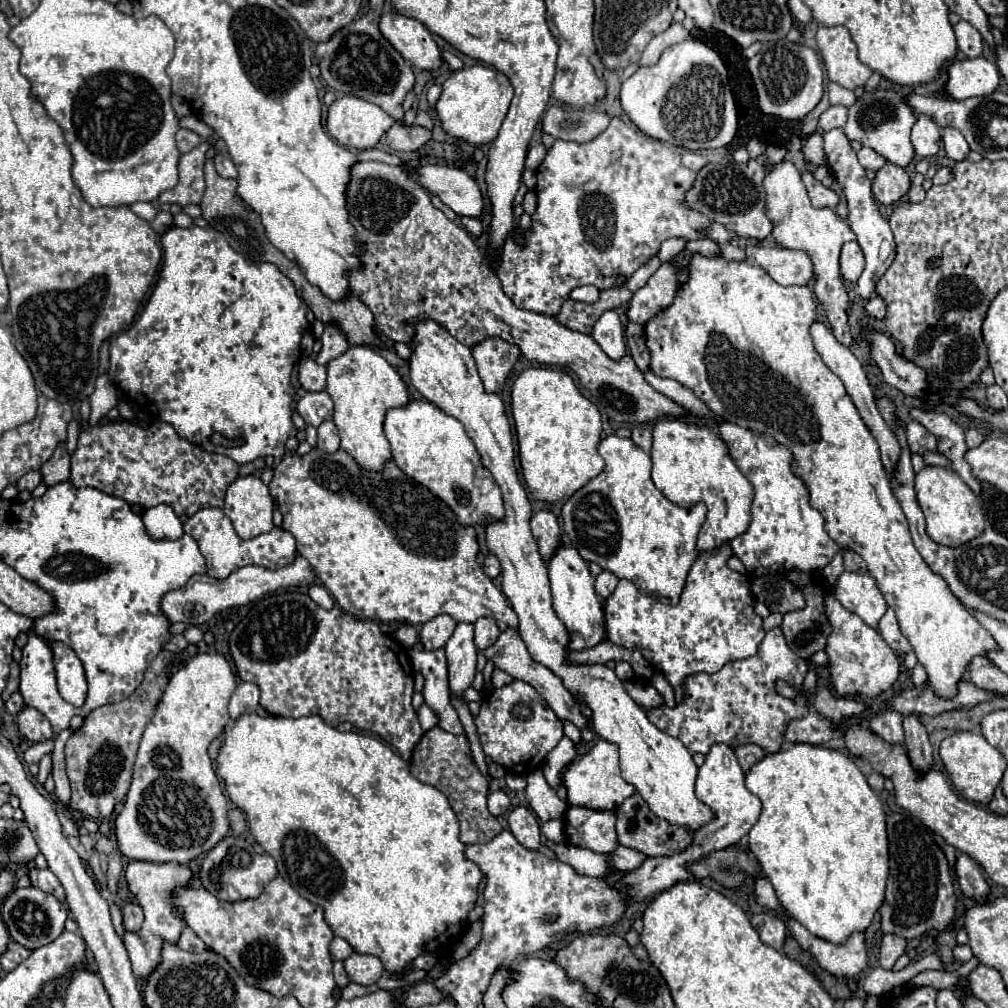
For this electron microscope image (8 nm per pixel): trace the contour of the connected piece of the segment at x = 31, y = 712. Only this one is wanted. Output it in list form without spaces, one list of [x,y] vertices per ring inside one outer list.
[[[23,707],[17,715],[17,725],[19,725],[21,735],[25,739],[29,739],[31,743],[47,741],[47,739],[53,739],[53,735],[55,735],[47,717],[43,713],[39,713],[35,707]]]

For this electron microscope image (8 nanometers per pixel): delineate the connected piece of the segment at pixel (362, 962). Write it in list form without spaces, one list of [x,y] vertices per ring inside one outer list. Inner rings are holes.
[[[351,953],[343,963],[349,975],[349,981],[359,985],[373,985],[379,981],[383,973],[383,963],[379,961],[379,957],[373,957],[373,955]]]

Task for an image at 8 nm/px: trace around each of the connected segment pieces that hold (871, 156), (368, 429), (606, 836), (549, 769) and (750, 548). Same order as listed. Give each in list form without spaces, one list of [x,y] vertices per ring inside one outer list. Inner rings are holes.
[[[861,147],[861,151],[857,153],[857,157],[859,157],[859,163],[865,169],[873,169],[873,171],[879,171],[887,163],[887,159],[883,155],[875,153],[871,147]]]
[[[349,347],[341,357],[327,365],[327,393],[335,403],[333,421],[339,429],[341,449],[347,451],[365,471],[381,471],[391,461],[391,447],[383,433],[385,413],[409,403],[401,375],[371,347]]]
[[[569,805],[563,823],[567,845],[585,847],[593,853],[613,853],[619,845],[615,833],[615,811]]]
[[[563,737],[557,747],[553,751],[549,751],[549,755],[545,757],[545,765],[543,765],[543,773],[545,779],[549,783],[551,789],[557,789],[559,785],[559,775],[561,771],[573,761],[577,759],[577,751],[575,751],[575,743],[569,737]]]
[[[721,423],[719,435],[739,471],[753,483],[753,505],[749,529],[731,541],[733,555],[743,561],[747,573],[767,575],[785,571],[823,571],[823,567],[839,553],[839,545],[823,529],[823,515],[809,505],[809,491],[791,471],[791,451],[773,437],[753,433],[735,423]]]

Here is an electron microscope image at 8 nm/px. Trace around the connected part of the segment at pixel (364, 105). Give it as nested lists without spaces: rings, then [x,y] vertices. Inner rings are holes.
[[[353,95],[339,97],[327,115],[329,135],[337,143],[355,149],[375,147],[393,123],[395,121],[381,107]]]

